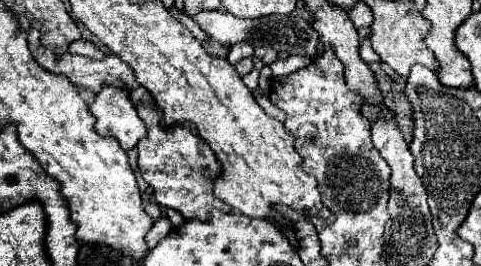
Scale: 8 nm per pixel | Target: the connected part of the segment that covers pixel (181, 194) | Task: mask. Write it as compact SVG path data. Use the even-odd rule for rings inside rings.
M143 102L135 104L139 116L145 120L147 126L147 136L137 144L139 170L145 182L153 188L155 200L165 208L179 210L187 220L191 218L209 220L211 210L217 204L217 198L213 194L213 180L221 172L221 165L217 164L213 150L207 146L203 138L197 136L193 124L177 124L175 128L161 128L159 110L153 104Z

